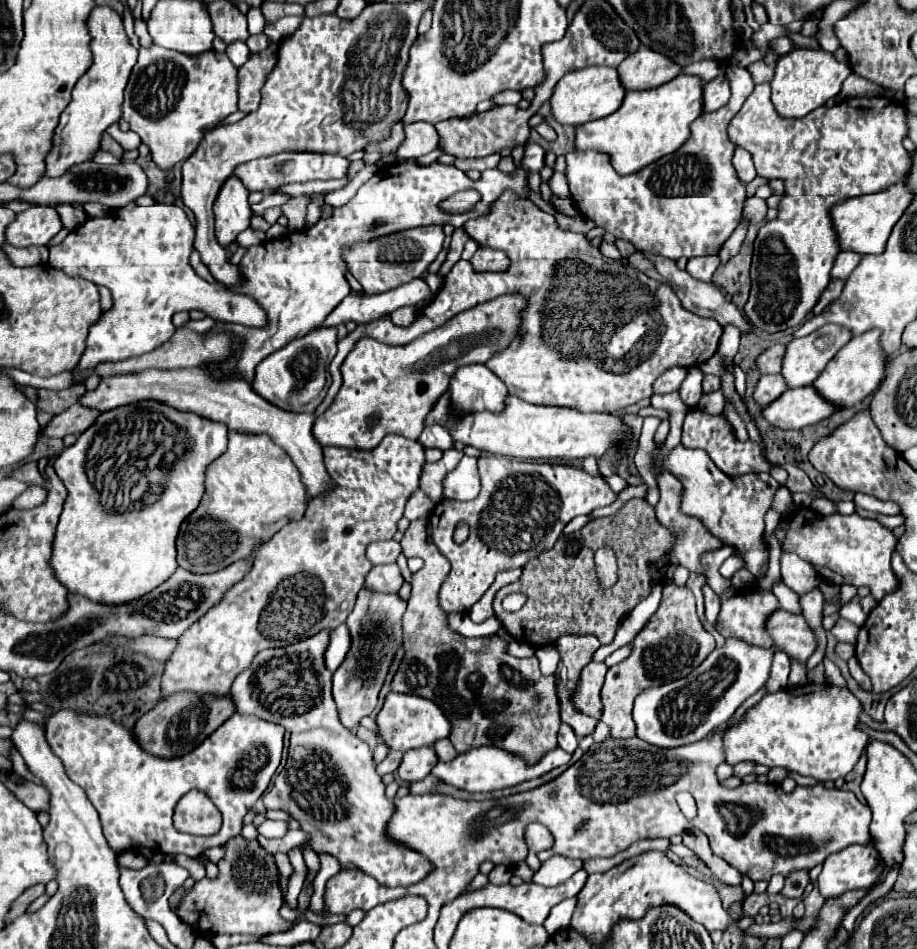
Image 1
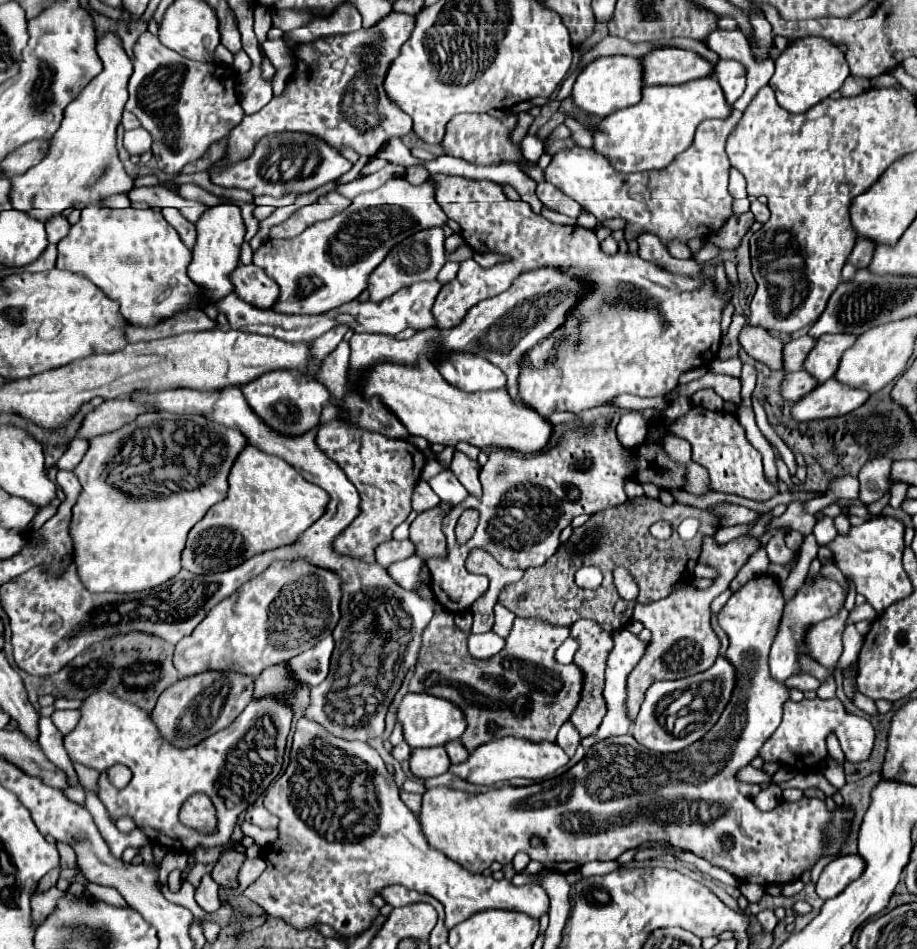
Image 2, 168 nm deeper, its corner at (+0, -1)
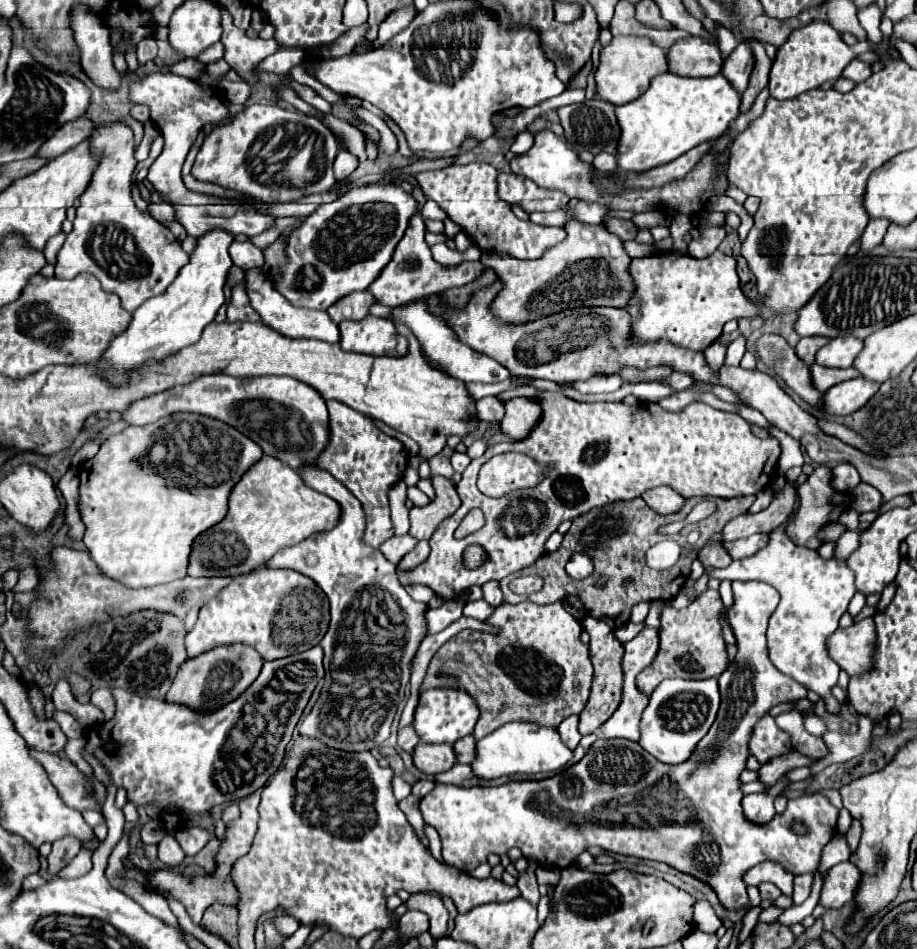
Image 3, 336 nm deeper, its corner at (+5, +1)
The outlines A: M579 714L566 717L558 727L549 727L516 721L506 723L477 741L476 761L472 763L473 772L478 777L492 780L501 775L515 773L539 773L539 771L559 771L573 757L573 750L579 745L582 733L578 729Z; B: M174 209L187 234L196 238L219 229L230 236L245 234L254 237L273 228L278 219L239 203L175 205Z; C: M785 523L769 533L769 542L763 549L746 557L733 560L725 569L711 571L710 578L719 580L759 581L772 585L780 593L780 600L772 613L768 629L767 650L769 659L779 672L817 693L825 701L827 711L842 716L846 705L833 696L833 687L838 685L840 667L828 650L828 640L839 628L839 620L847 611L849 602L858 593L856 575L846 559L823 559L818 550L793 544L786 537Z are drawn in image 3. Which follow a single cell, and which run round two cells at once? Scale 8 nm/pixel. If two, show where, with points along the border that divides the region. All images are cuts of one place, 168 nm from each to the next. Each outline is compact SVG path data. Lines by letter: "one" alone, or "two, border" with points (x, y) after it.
A: two, border (556, 728), (560, 739), (572, 751)
B: one
C: one

